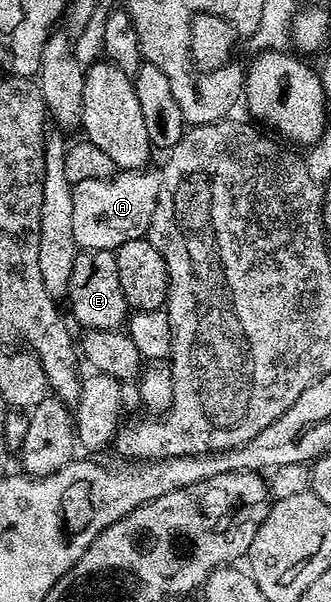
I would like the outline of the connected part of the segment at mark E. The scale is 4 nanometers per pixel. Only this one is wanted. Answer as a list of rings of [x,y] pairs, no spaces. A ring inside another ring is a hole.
[[[80,250],[74,260],[74,273],[70,275],[66,305],[72,309],[71,321],[89,330],[119,330],[130,313],[126,296],[122,292],[122,280],[118,276],[118,260],[111,250]]]

